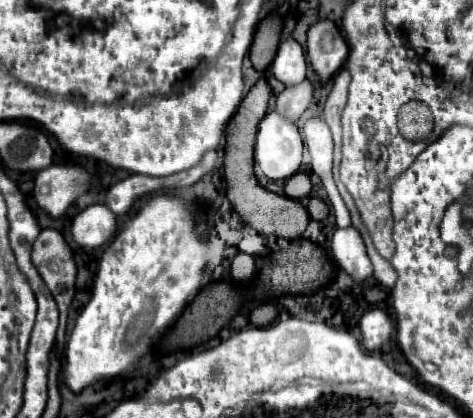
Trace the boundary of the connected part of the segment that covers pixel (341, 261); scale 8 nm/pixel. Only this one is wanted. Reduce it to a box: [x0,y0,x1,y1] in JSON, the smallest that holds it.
[331,226,373,282]

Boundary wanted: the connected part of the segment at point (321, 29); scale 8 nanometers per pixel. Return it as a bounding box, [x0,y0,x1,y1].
[307,20,349,82]

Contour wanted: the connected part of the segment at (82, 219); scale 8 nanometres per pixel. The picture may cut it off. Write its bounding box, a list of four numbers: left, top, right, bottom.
[71,204,117,248]

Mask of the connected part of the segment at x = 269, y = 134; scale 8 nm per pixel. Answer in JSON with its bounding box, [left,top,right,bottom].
[255,110,303,180]

